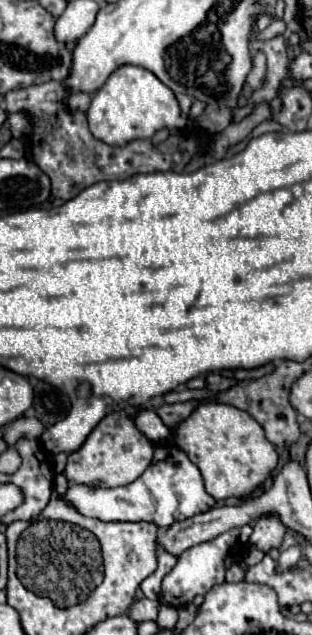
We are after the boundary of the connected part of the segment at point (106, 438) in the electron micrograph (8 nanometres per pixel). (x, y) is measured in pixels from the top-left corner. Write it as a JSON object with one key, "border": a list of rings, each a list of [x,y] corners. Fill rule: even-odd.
{"border":[[[119,411],[103,417],[99,425],[89,433],[85,443],[77,451],[69,453],[63,475],[67,477],[69,483],[79,485],[103,483],[107,487],[121,487],[133,483],[149,467],[151,459],[153,443],[135,427],[133,417],[129,417],[125,411]]]}

